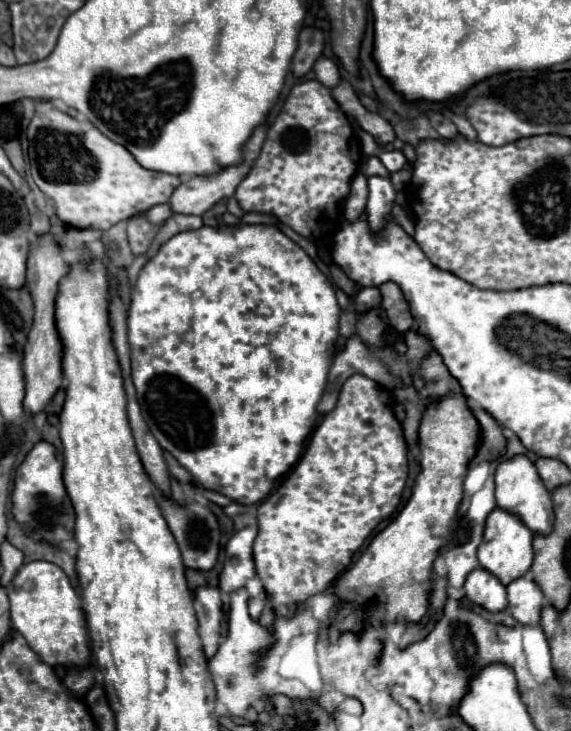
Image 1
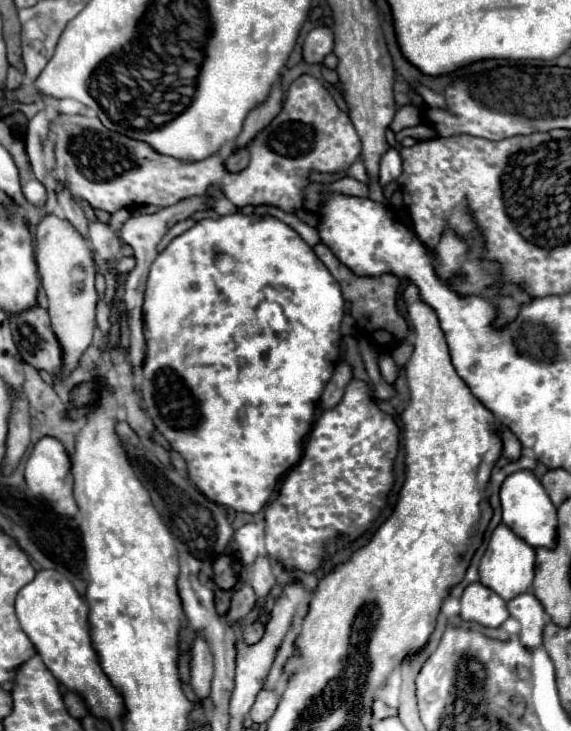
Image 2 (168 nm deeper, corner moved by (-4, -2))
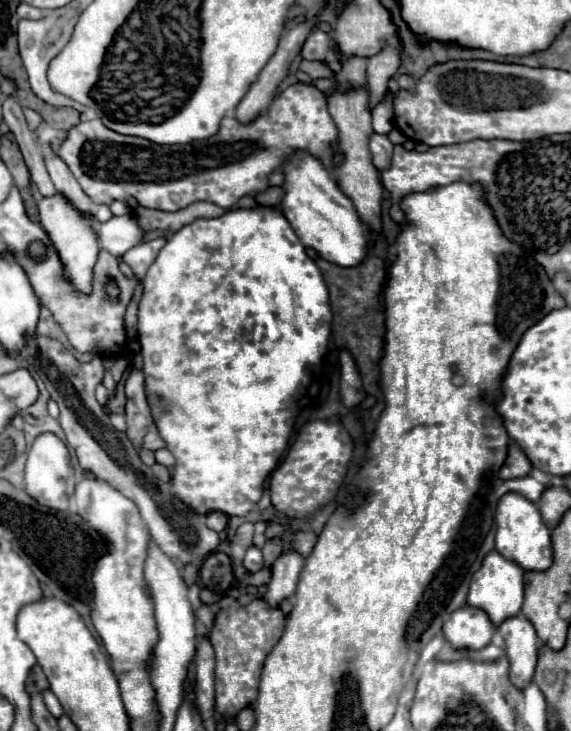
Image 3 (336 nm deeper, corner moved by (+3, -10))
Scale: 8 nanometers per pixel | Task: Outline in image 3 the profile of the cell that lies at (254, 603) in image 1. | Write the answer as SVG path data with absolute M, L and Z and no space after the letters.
M250 546L246 550L246 556L244 556L244 568L248 572L258 572L264 568L264 560L262 560L262 550L256 548L256 546Z

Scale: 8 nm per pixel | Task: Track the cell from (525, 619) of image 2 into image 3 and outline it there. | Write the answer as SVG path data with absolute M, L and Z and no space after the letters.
M524 616L508 618L498 632L506 642L506 654L510 660L510 680L516 688L524 690L534 676L538 660L538 636L530 620Z

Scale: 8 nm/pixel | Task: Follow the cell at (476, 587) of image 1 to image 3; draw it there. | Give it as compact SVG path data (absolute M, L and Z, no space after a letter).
M468 604L452 612L442 628L444 638L456 650L480 650L490 644L494 632L496 628L486 612Z

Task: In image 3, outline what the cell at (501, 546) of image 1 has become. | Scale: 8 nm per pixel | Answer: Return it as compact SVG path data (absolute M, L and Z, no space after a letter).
M496 550L490 552L484 558L480 570L474 572L474 576L470 580L468 606L484 610L488 614L490 622L494 622L494 626L498 628L506 618L516 616L522 608L522 600L524 600L524 582L522 582L522 578L524 578L524 570L518 564L506 560Z

